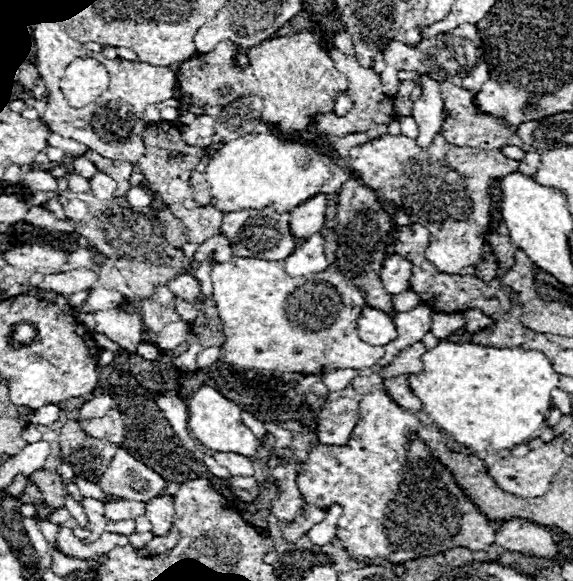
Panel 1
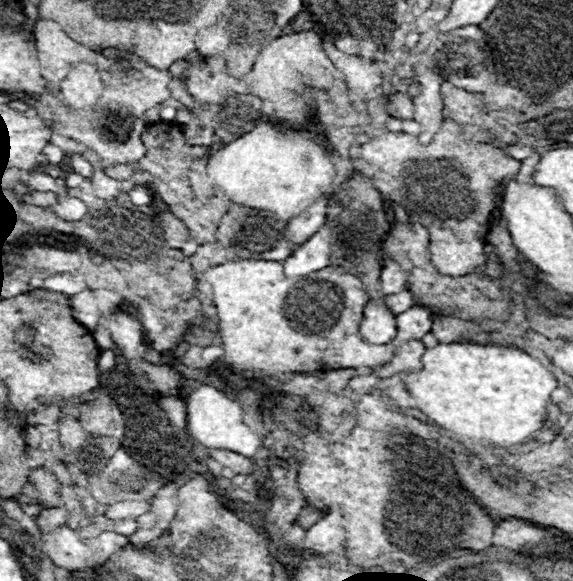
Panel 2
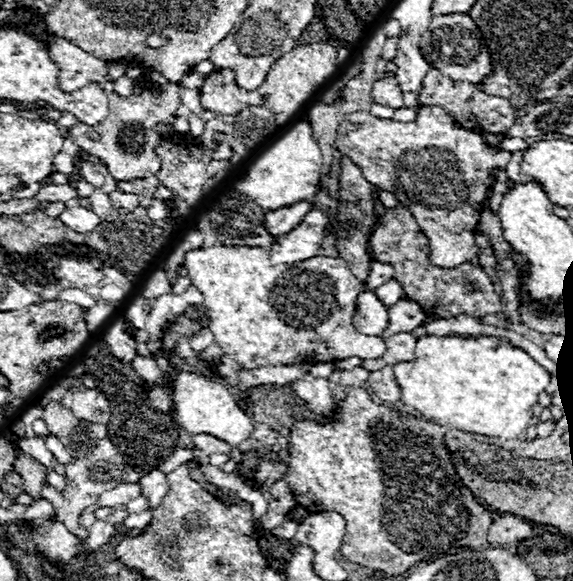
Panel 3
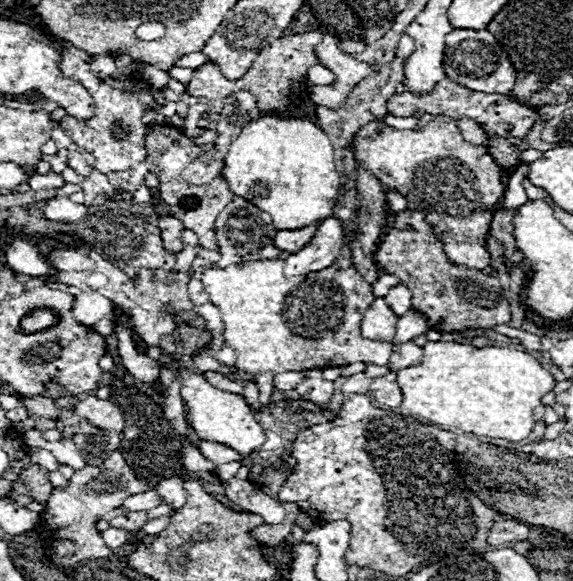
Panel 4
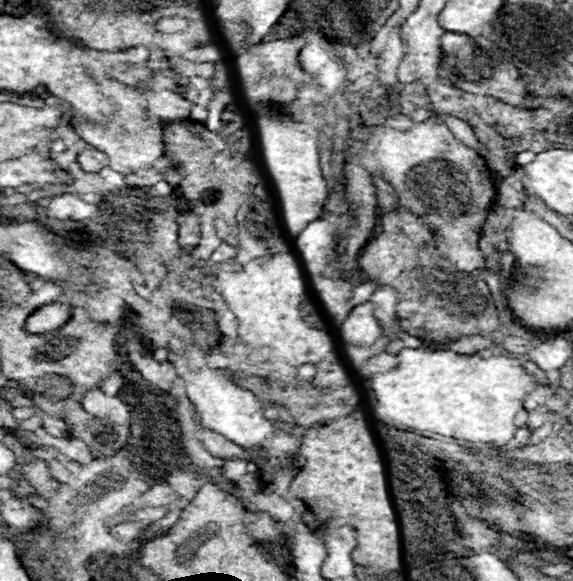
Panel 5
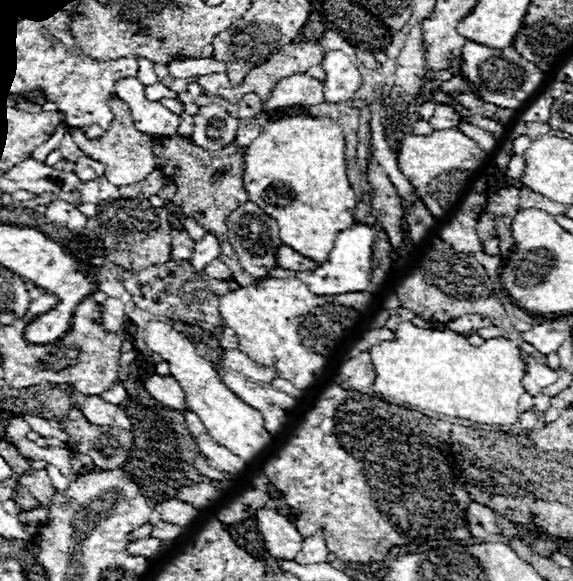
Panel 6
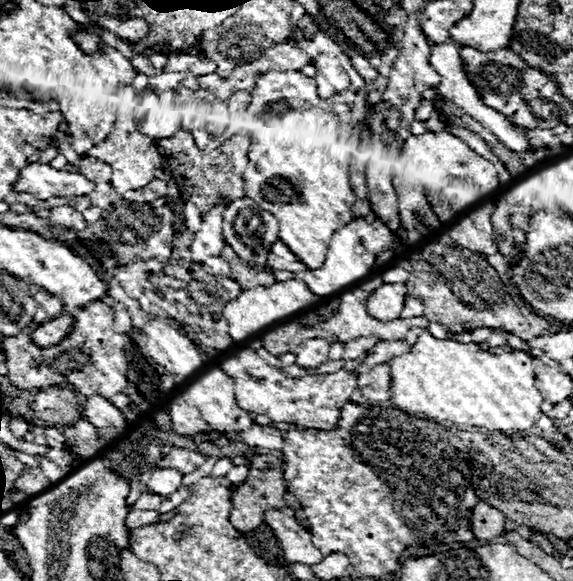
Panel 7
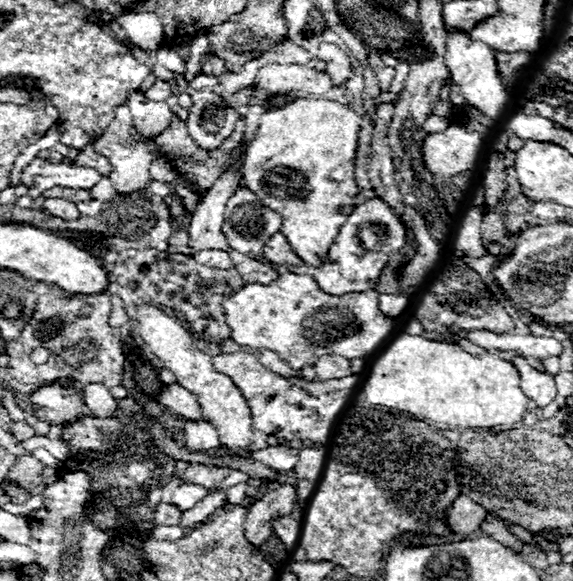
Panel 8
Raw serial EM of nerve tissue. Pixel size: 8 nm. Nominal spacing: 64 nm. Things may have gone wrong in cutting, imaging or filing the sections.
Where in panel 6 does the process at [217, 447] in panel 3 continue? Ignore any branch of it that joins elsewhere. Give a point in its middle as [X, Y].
[218, 458]

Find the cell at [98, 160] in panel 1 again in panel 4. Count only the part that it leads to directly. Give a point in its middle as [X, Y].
[131, 180]

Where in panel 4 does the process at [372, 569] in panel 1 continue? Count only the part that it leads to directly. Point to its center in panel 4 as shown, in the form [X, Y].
[332, 540]

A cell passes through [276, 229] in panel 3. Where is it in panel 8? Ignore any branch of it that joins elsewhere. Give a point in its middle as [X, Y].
[278, 252]

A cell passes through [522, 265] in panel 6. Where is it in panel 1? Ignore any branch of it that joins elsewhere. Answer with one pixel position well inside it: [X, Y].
[538, 220]

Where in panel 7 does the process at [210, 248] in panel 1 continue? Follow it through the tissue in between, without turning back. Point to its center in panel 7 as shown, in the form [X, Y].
[216, 266]

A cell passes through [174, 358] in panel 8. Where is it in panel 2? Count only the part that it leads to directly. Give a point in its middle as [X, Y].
[216, 422]

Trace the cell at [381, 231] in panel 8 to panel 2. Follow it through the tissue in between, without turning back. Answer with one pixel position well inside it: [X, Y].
[314, 255]

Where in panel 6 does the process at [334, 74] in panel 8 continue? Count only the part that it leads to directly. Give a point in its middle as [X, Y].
[343, 81]

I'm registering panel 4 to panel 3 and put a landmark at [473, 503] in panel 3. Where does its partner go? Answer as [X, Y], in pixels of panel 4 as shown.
[477, 506]

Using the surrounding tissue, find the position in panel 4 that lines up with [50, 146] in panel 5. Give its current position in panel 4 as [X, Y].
[42, 148]

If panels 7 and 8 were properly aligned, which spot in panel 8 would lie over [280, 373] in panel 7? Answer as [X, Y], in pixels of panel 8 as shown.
[299, 393]

